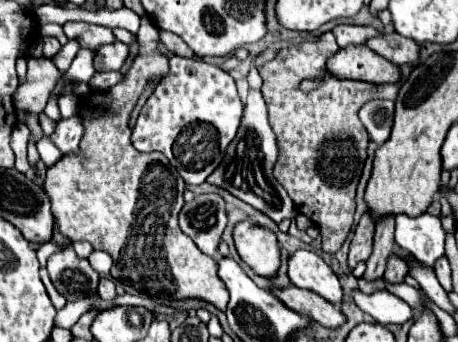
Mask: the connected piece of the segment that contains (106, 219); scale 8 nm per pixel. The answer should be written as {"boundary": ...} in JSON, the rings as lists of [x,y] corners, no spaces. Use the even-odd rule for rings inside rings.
{"boundary":[[[141,17],[136,36],[140,55],[125,73],[123,89],[95,91],[87,97],[87,107],[99,113],[99,117],[83,119],[85,135],[81,139],[79,153],[71,153],[47,169],[45,191],[51,199],[53,215],[59,223],[59,229],[65,237],[69,237],[71,241],[89,241],[95,249],[105,251],[113,257],[115,261],[111,267],[113,279],[117,279],[123,285],[131,285],[137,291],[155,299],[169,299],[169,301],[199,299],[215,305],[219,311],[225,311],[229,301],[229,291],[217,275],[217,261],[201,253],[195,247],[195,243],[181,233],[177,225],[177,215],[183,207],[183,189],[185,189],[183,179],[169,165],[163,153],[158,151],[143,153],[131,145],[131,129],[127,121],[141,91],[145,89],[151,77],[153,79],[165,77],[169,71],[169,59],[159,50],[159,29],[149,17]]]}

